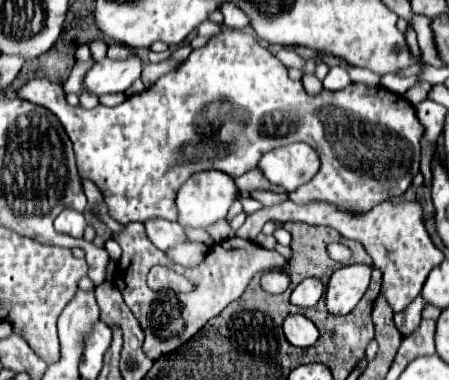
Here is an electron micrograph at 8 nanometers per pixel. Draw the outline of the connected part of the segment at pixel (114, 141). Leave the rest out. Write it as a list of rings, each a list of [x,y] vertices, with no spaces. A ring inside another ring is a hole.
[[[228,27],[210,39],[208,45],[194,49],[176,71],[160,77],[156,85],[128,97],[116,107],[72,107],[66,103],[62,85],[44,77],[28,79],[26,85],[18,89],[18,97],[50,109],[60,119],[70,141],[74,143],[80,177],[96,183],[104,195],[106,207],[110,201],[108,215],[124,225],[132,221],[144,223],[152,217],[176,221],[176,193],[196,171],[220,169],[232,177],[238,177],[254,169],[266,151],[294,141],[302,141],[312,149],[318,149],[316,153],[322,161],[322,167],[311,181],[288,194],[288,199],[296,203],[322,201],[336,205],[342,211],[366,213],[370,207],[384,201],[378,199],[378,193],[404,195],[420,171],[420,139],[424,135],[424,127],[420,125],[414,107],[404,97],[380,85],[368,87],[364,83],[350,83],[340,91],[322,89],[312,97],[304,91],[300,81],[292,81],[288,77],[288,69],[266,47],[262,47],[252,33]]]

